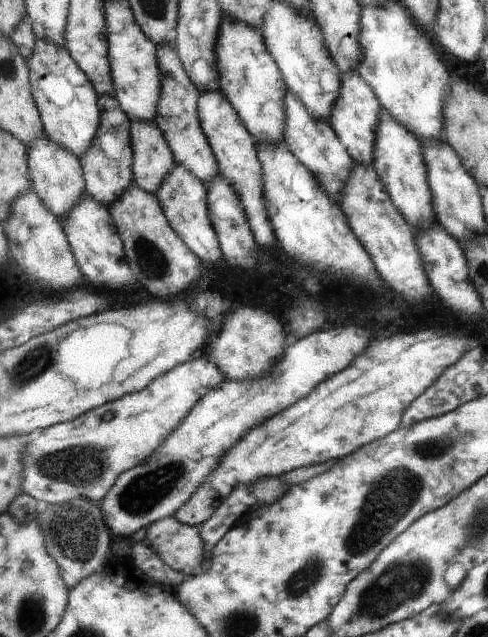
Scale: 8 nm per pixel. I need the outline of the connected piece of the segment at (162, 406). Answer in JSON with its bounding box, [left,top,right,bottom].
[24,351,226,505]

